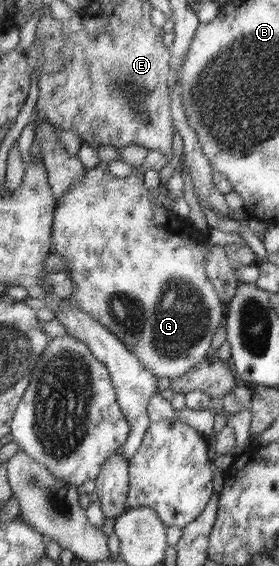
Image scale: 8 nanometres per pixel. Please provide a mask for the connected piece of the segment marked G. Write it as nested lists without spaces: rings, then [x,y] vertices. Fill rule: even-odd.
[[[142,165],[134,167],[137,167],[139,173],[133,173],[127,178],[115,178],[115,175],[111,174],[106,168],[94,167],[88,170],[83,182],[75,182],[75,185],[71,186],[67,193],[59,198],[59,208],[54,215],[51,250],[52,254],[59,254],[69,262],[67,273],[69,273],[76,290],[67,300],[76,301],[79,309],[90,314],[94,319],[98,319],[103,326],[118,335],[126,343],[129,350],[138,356],[143,366],[146,366],[147,369],[154,372],[155,375],[159,375],[159,377],[172,380],[182,377],[185,373],[190,373],[195,367],[201,365],[203,358],[207,356],[207,350],[211,348],[211,336],[221,326],[221,320],[223,320],[223,304],[221,304],[222,300],[219,300],[221,296],[217,296],[218,292],[215,292],[217,288],[213,288],[211,282],[205,276],[207,255],[209,255],[210,251],[210,246],[207,242],[209,241],[210,229],[205,232],[193,231],[190,225],[182,218],[175,220],[175,226],[163,226],[163,224],[169,222],[167,212],[165,212],[165,208],[154,206],[151,200],[151,186],[147,186],[147,182],[144,181],[143,177],[146,168]],[[201,243],[207,244],[207,247],[202,248]]]

